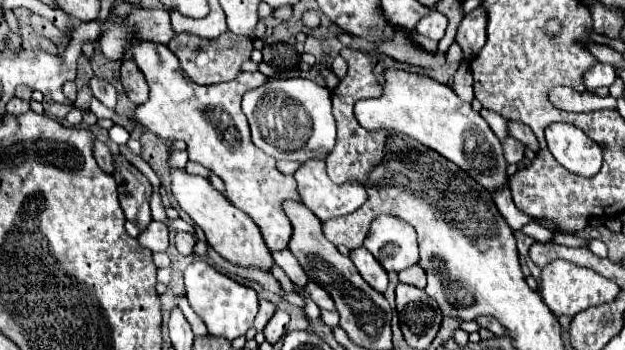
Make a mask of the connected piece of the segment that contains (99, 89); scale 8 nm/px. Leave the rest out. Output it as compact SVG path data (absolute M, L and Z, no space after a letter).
M93 76L91 78L91 90L93 90L93 96L101 100L101 104L105 104L107 108L115 110L115 106L117 106L117 90L115 90L113 84Z

